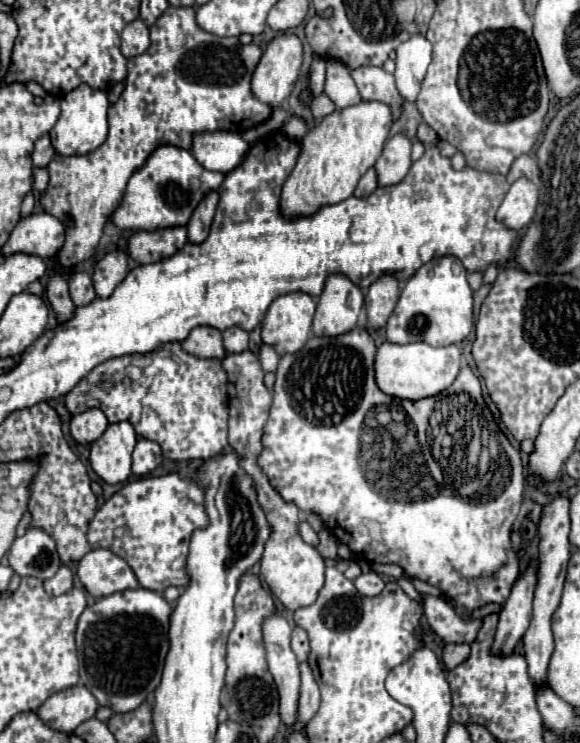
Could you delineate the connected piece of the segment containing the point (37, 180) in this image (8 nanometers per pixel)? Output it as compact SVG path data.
M35 167L35 169L33 169L33 187L35 187L37 191L45 191L47 181L49 181L47 169L45 169L45 167Z

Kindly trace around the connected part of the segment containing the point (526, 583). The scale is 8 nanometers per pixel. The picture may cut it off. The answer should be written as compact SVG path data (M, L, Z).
M537 567L527 569L525 575L515 581L507 603L503 605L503 611L499 613L493 653L511 655L517 643L521 641L531 621L531 603L533 603L535 583L537 583Z

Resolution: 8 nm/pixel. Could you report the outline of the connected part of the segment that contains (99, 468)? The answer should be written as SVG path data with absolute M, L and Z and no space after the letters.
M129 421L111 423L105 433L91 443L89 463L107 483L123 483L131 475L131 453L137 433Z

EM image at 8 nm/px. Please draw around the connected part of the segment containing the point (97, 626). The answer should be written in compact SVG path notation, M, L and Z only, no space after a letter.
M143 587L101 597L81 613L75 631L79 675L99 705L115 713L127 713L157 689L169 649L169 615L171 607L165 597Z

